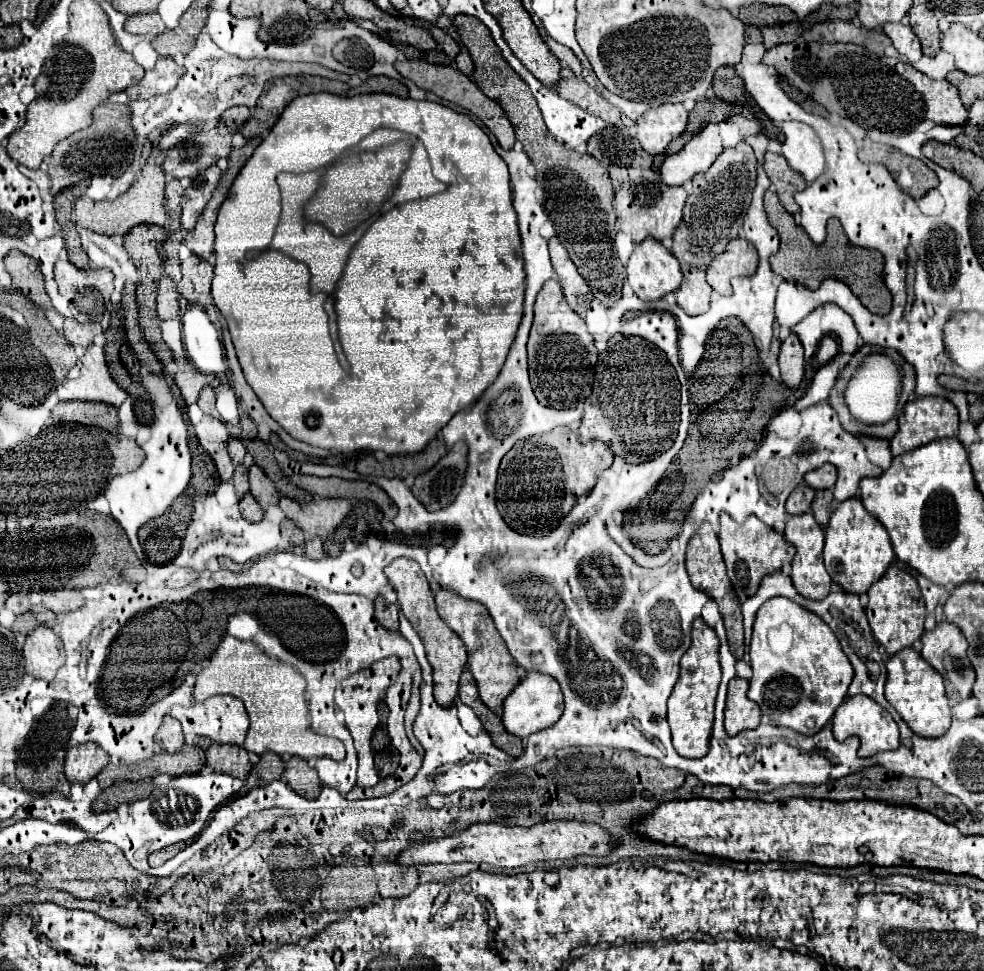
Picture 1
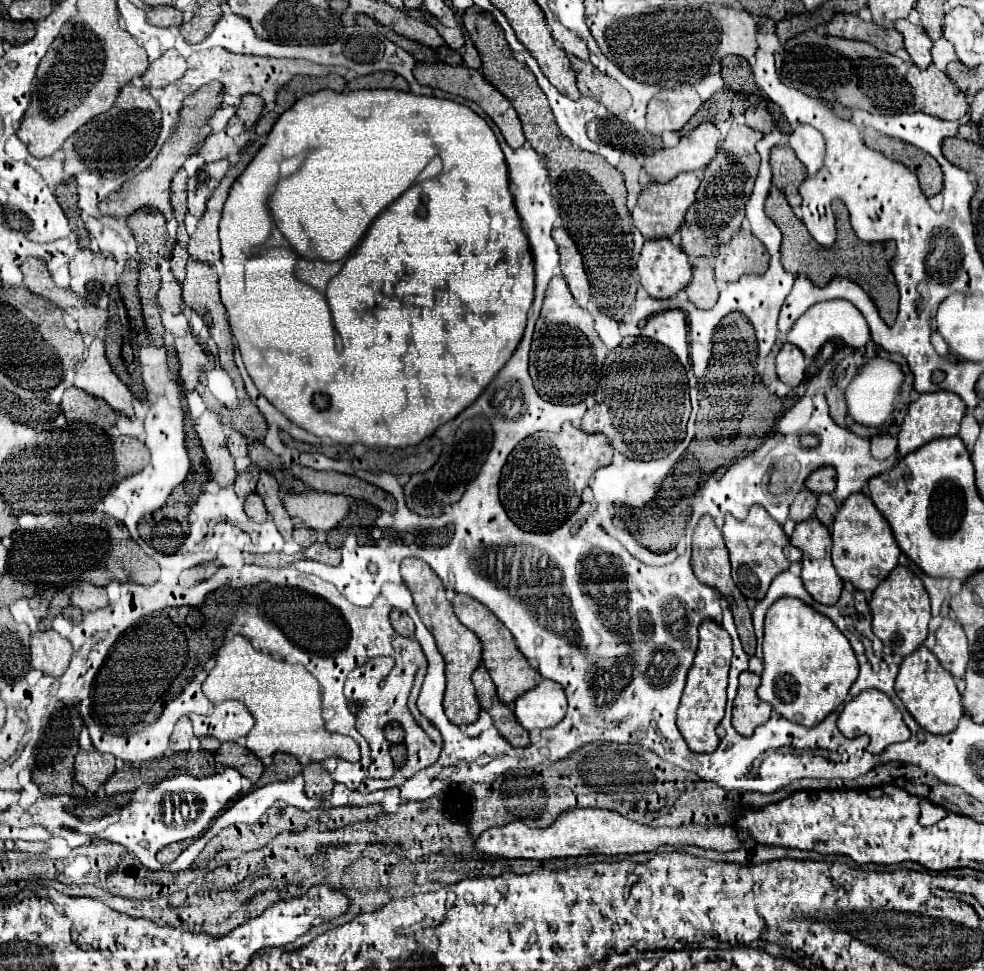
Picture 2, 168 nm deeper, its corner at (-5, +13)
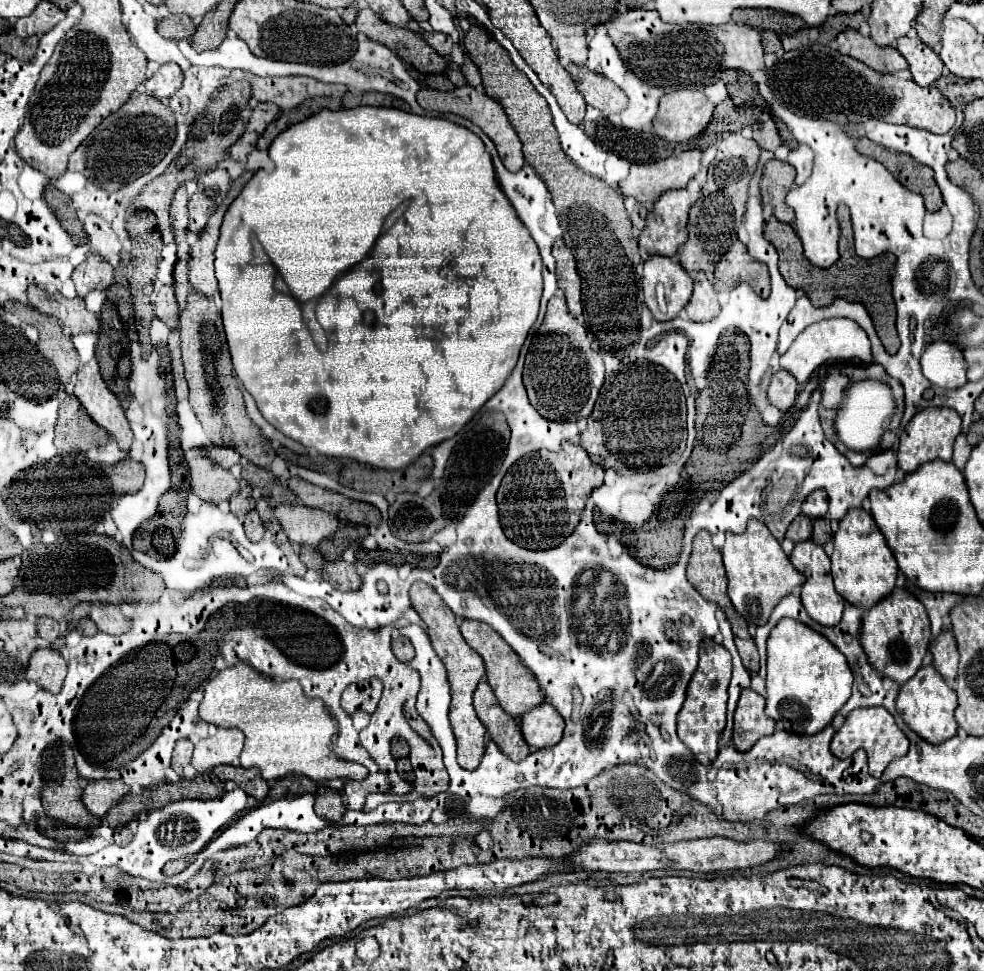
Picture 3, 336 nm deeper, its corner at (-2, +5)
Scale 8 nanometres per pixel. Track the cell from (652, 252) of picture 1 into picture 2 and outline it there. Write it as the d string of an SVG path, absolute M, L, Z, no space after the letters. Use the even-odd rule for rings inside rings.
M652 239L638 259L640 283L654 299L670 299L692 281L688 255L670 239Z

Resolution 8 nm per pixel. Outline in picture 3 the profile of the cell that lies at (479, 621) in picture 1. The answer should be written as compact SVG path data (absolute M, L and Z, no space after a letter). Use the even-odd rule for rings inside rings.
M463 619L459 627L461 627L463 639L483 657L487 683L491 685L503 711L507 711L511 717L521 717L523 713L543 703L543 693L539 689L535 675L521 663L521 659L511 651L511 647L507 647L507 643L503 643L503 639L499 639L499 635L495 635L495 631L487 627L487 623L479 623L475 619Z

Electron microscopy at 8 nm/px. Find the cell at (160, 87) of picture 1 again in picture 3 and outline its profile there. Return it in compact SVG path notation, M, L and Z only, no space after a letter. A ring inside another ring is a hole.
M175 63L161 65L159 71L153 73L153 75L145 81L147 95L157 97L157 99L173 97L181 85L183 85L183 71L181 71L181 67L175 65Z

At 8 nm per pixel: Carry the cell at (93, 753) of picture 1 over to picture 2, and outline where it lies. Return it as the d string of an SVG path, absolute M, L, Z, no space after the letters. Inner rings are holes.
M96 749L76 755L76 781L90 793L96 793L116 773L116 757L102 755Z

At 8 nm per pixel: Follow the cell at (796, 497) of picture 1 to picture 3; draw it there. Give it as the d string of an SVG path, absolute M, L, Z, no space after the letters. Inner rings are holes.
M797 515L793 519L793 523L789 525L785 537L791 539L793 543L801 543L801 541L807 541L811 537L811 529L813 529L813 521L807 515Z

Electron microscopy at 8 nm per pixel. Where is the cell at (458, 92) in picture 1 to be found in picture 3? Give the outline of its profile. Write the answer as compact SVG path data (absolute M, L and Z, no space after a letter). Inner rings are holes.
M463 85L463 87L455 87L453 91L439 91L439 89L429 89L429 87L425 87L425 89L419 91L417 101L419 101L421 107L427 109L427 111L455 113L455 115L461 115L461 117L473 121L475 125L479 125L479 127L483 129L483 133L487 133L487 135L491 137L491 141L495 143L497 153L499 153L499 157L503 159L503 163L505 163L505 167L507 167L509 171L517 171L517 169L523 165L525 159L523 159L523 153L521 153L521 141L519 141L519 137L517 137L517 131L513 129L513 125L509 123L509 119L507 119L503 107L501 107L495 99L487 97L485 93L477 91L477 89L471 87L471 85Z

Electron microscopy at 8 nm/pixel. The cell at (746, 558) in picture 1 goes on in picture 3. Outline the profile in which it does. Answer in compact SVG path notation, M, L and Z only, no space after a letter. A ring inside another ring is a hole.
M749 519L747 531L741 535L735 535L729 531L721 553L727 569L729 599L749 625L765 625L773 607L803 583L803 575L793 569L779 541L759 519Z

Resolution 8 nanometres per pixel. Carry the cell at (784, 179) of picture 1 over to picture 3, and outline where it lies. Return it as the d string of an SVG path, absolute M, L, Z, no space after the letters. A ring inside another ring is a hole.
M771 159L765 165L761 179L761 199L763 203L773 205L773 215L783 223L795 221L795 211L785 203L785 195L795 183L795 167L787 161Z

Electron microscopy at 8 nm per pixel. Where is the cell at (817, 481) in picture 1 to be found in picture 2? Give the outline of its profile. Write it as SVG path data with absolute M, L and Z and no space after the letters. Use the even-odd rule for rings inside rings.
M820 467L818 471L814 471L808 479L806 479L806 489L816 493L816 495L822 495L822 493L834 493L836 489L836 475L834 475L834 469L832 467Z

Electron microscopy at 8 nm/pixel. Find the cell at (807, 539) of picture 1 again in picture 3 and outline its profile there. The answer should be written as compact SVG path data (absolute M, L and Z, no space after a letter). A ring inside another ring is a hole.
M809 539L809 543L797 543L793 547L793 553L791 553L791 563L795 565L797 571L801 571L805 575L805 583L801 587L801 601L803 601L803 607L807 609L807 613L817 623L827 625L827 627L833 627L835 623L839 623L843 607L845 607L845 599L833 587L831 561L829 561L827 553L823 551L823 547L817 545L817 543L813 543L811 539Z

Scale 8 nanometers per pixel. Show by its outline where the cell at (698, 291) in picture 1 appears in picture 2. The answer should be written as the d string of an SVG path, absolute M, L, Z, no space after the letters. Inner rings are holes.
M706 257L692 259L692 273L694 277L686 287L686 295L698 309L710 309L718 301L718 289L710 261Z

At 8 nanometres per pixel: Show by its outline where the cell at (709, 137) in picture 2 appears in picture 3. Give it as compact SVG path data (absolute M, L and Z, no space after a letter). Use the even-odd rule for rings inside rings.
M689 149L681 157L667 157L655 163L631 165L629 175L621 181L621 193L637 201L657 201L667 189L681 189L701 171L701 149Z

